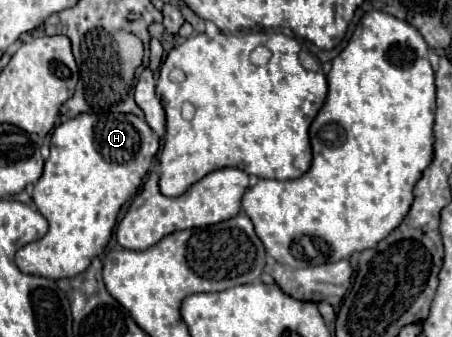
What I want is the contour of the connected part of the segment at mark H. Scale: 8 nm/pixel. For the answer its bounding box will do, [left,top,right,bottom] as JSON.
[16,114,160,280]

